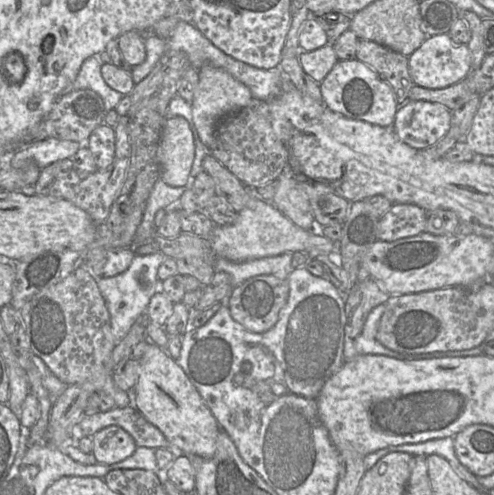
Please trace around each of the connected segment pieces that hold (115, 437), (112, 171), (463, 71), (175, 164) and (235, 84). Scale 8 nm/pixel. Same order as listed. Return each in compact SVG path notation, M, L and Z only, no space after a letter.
M117 425L104 427L90 437L92 454L101 464L120 462L131 456L137 447L133 437Z
M129 116L119 118L115 127L115 156L112 164L105 170L97 170L87 174L78 172L71 159L57 161L57 176L47 194L56 198L65 199L85 211L91 220L99 225L109 215L111 205L119 194L130 162L131 146L128 135Z
M448 34L428 36L408 60L414 84L429 89L443 89L457 84L472 70L472 57L468 46L455 43Z
M183 117L167 119L158 148L160 179L172 187L192 188L188 182L195 156L195 142L189 123Z
M205 64L199 70L199 84L192 101L192 116L195 128L203 145L214 148L216 128L226 116L243 109L253 100L250 89L223 69Z

